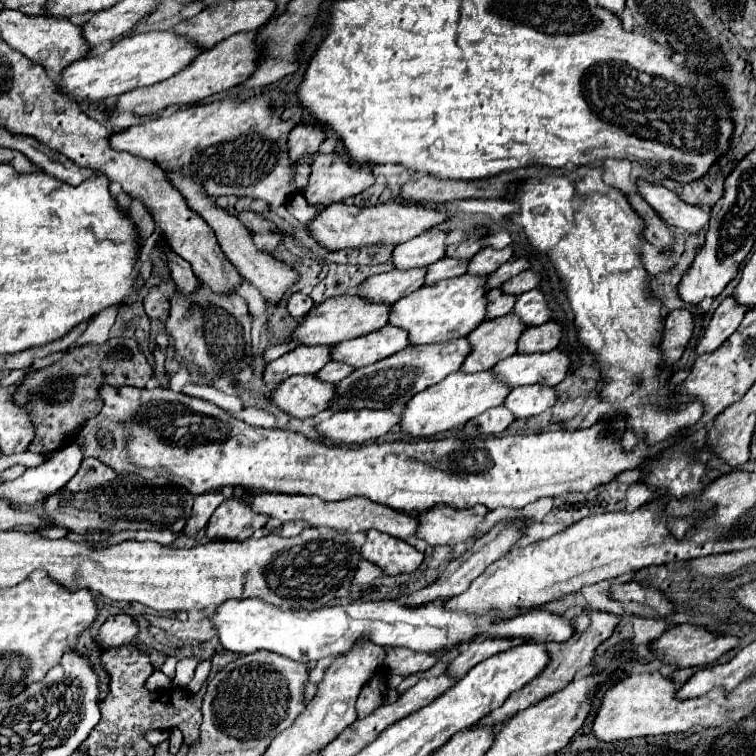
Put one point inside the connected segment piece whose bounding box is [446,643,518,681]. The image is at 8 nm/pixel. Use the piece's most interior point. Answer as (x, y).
(469, 656)

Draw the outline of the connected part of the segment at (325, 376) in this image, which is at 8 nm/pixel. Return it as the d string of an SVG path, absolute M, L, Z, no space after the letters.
M330 361L330 363L326 363L326 367L322 367L322 369L316 373L316 379L326 381L326 383L338 383L338 381L344 379L346 375L350 375L350 371L352 371L352 367L348 367L346 363Z

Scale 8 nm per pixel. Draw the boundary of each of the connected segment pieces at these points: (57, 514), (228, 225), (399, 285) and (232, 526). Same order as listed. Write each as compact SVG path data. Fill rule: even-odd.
M90 457L84 459L78 473L60 489L44 501L46 513L58 523L74 533L104 533L114 535L120 531L162 531L170 529L180 533L192 511L192 495L168 479L144 479L140 475L118 475L108 465Z
M166 173L166 175L176 183L176 187L180 187L182 195L188 199L188 205L190 205L198 215L202 215L202 217L208 221L208 225L214 229L222 251L224 251L224 253L228 255L228 259L234 263L234 267L238 269L238 273L240 273L246 281L250 281L252 285L256 285L266 301L278 303L280 297L296 283L298 273L296 273L290 265L286 265L286 263L282 263L282 261L276 261L270 253L260 251L260 249L254 245L252 235L248 233L248 229L246 229L234 215L230 215L226 209L216 207L214 201L208 199L208 195L200 195L200 187L196 187L196 183L192 183L190 179L184 179L184 175L172 175L172 173Z
M424 269L412 271L388 271L380 275L368 277L364 283L358 285L356 295L368 299L372 303L396 303L400 297L410 295L412 291L424 285Z
M226 499L208 521L206 537L210 541L246 541L254 535L256 529L262 529L266 521L268 515L256 515L254 511L248 511L244 503L236 503L236 499Z

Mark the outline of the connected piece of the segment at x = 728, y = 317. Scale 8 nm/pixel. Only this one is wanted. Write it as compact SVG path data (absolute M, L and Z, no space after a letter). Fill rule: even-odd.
M734 295L726 297L718 305L718 309L716 309L716 313L714 313L700 345L698 345L698 355L710 353L716 347L720 347L720 343L724 343L736 331L736 327L740 325L744 313L746 313L746 307L742 303L738 303Z

